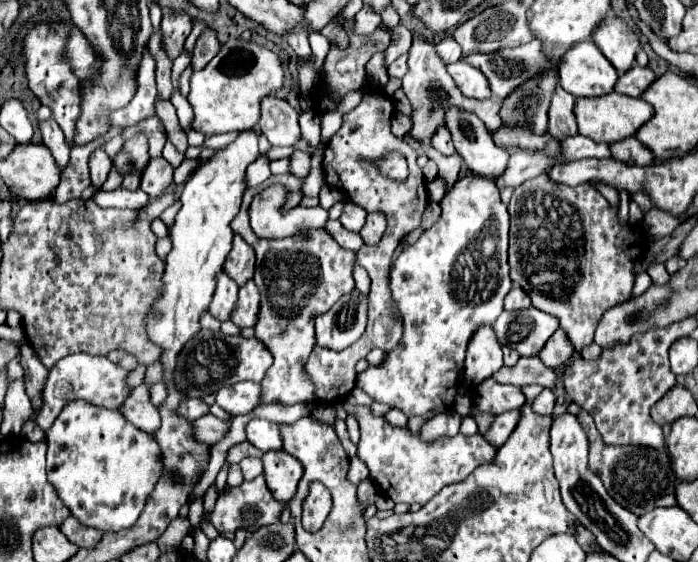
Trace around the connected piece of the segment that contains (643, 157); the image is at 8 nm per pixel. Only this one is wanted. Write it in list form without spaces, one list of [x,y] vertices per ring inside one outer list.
[[[634,136],[612,142],[610,152],[612,152],[612,158],[624,160],[626,164],[652,164],[654,162],[654,154],[644,144],[640,144]]]

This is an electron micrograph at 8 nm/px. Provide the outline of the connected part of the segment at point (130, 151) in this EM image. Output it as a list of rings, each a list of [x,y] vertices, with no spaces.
[[[138,132],[134,138],[124,142],[124,148],[122,148],[120,156],[116,156],[114,164],[118,166],[118,170],[122,174],[128,174],[132,170],[146,168],[148,160],[150,160],[150,156],[148,156],[148,138],[146,138],[146,134]]]

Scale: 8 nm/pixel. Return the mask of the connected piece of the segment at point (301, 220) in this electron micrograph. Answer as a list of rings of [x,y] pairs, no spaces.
[[[270,186],[262,194],[254,196],[250,204],[250,226],[260,238],[286,238],[300,232],[320,228],[328,220],[328,210],[322,206],[296,206],[286,214],[280,214],[286,190]]]

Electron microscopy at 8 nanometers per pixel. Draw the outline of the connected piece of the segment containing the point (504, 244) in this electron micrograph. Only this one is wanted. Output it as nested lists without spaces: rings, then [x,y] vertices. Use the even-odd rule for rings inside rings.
[[[466,174],[442,198],[440,208],[442,214],[438,222],[426,230],[414,246],[400,252],[400,256],[394,260],[394,282],[390,282],[390,290],[404,324],[400,344],[384,354],[382,364],[370,364],[356,378],[356,386],[370,398],[398,408],[406,416],[426,416],[428,412],[438,414],[454,408],[470,338],[482,324],[494,324],[504,310],[504,296],[512,288],[508,264],[510,218],[494,180]]]

